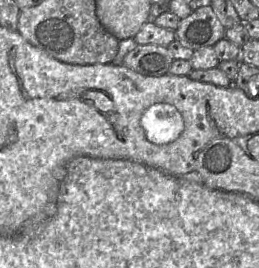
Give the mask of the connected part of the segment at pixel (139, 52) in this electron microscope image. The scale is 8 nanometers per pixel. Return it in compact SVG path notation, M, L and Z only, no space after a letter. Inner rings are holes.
M137 45L123 60L123 66L145 76L162 76L174 61L167 47L159 45Z

